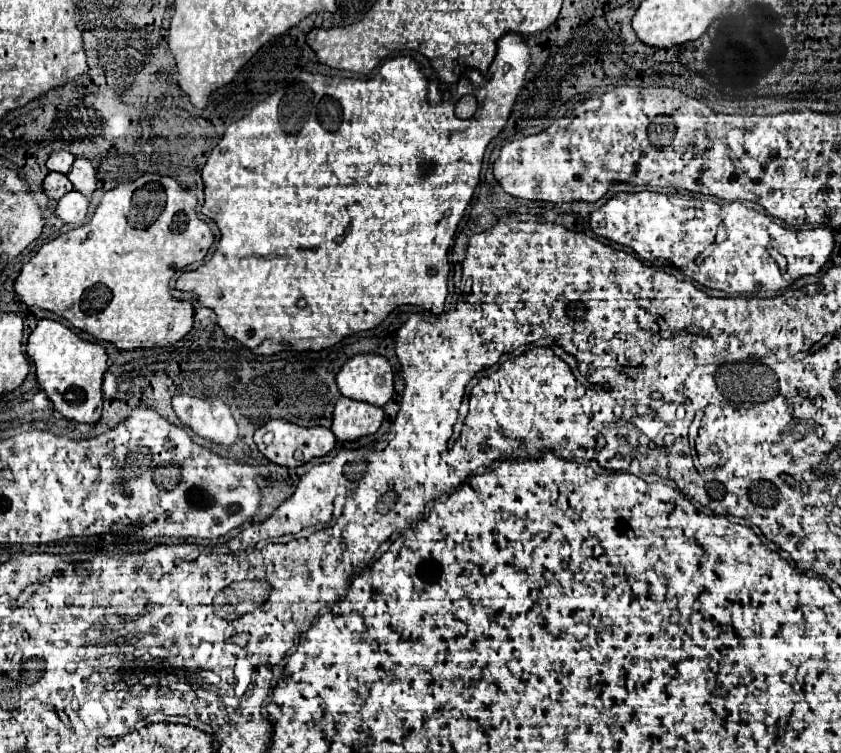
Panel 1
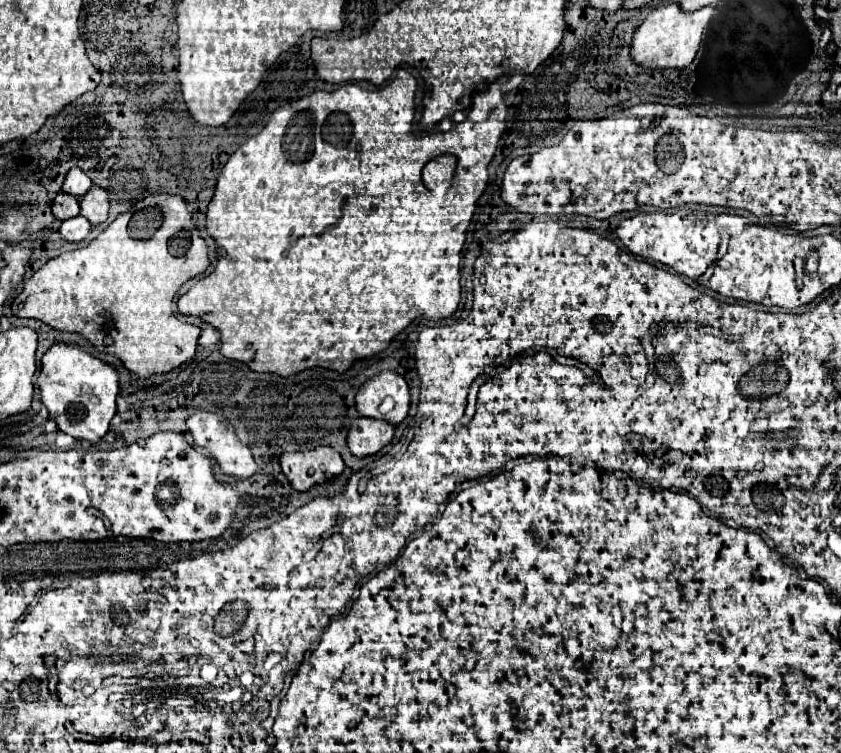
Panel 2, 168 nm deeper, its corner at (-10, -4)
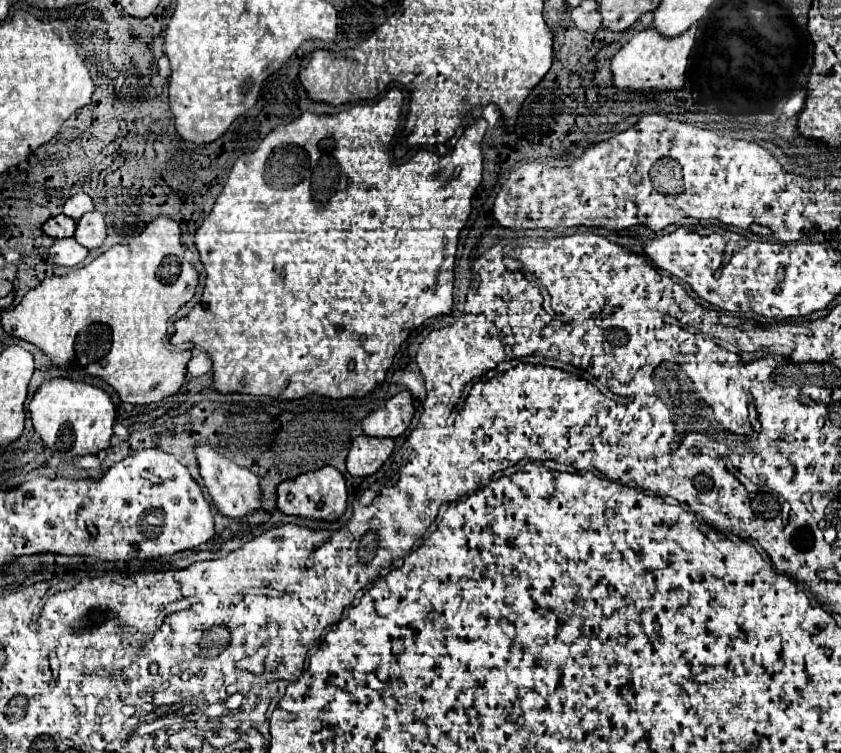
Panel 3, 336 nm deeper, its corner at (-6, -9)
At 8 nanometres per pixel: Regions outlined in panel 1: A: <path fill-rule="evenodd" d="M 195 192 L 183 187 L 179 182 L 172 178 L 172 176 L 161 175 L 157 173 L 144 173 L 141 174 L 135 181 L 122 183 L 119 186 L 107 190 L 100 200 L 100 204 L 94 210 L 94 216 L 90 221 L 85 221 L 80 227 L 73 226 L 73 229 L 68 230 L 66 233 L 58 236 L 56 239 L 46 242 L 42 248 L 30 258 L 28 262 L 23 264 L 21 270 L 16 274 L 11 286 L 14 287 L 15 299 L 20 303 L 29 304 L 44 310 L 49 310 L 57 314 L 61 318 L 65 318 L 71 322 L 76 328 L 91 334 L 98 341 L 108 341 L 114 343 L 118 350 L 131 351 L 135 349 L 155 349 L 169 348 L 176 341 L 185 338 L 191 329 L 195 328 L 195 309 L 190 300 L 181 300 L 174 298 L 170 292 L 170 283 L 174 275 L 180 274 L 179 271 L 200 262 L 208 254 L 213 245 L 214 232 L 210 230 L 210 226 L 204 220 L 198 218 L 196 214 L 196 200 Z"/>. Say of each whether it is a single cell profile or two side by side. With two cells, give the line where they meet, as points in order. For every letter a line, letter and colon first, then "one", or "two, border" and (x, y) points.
A: one

